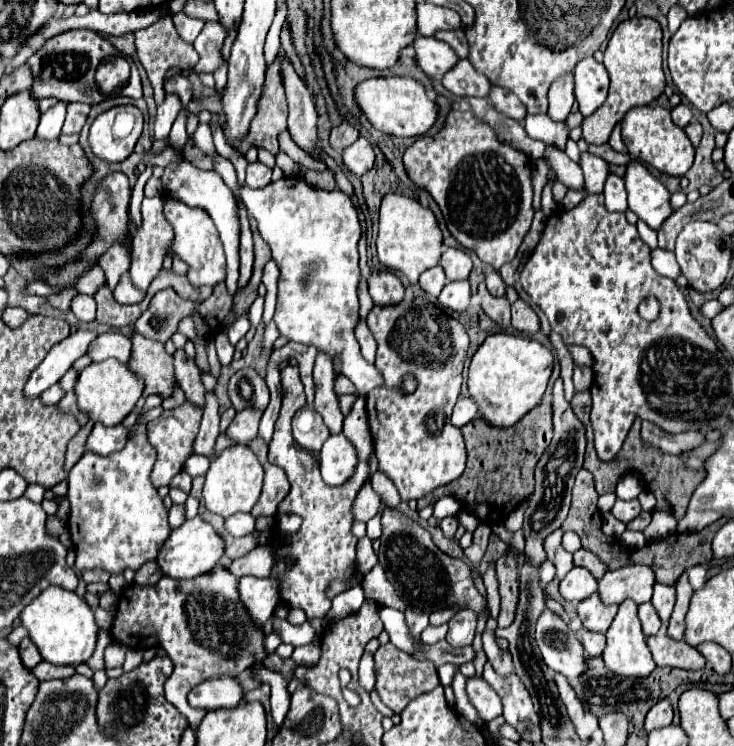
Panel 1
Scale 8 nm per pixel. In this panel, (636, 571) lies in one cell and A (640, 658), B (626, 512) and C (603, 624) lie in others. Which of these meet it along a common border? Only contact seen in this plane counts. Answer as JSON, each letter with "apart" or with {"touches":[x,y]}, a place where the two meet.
{"A":{"touches":[629,599]},"B":"apart","C":{"touches":[603,602]}}

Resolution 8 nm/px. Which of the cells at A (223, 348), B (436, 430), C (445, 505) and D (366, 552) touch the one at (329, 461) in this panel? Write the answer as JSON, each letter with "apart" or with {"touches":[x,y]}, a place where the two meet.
{"A":"apart","B":"apart","C":"apart","D":"apart"}

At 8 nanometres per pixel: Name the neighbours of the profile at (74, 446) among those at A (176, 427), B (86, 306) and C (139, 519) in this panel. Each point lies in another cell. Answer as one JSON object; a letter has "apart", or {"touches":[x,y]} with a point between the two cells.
{"A":"apart","B":"apart","C":{"touches":[76,461]}}

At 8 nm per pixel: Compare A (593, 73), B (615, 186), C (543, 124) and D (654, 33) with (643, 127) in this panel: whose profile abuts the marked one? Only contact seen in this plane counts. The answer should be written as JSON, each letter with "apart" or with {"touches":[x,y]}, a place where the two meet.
{"A":"apart","B":"apart","C":"apart","D":{"touches":[636,106]}}

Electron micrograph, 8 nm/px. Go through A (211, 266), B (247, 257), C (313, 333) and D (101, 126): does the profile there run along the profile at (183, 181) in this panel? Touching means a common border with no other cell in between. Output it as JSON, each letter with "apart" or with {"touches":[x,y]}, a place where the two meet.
{"A":{"touches":[213,223]},"B":{"touches":[238,245]},"C":{"touches":[225,182]},"D":"apart"}

